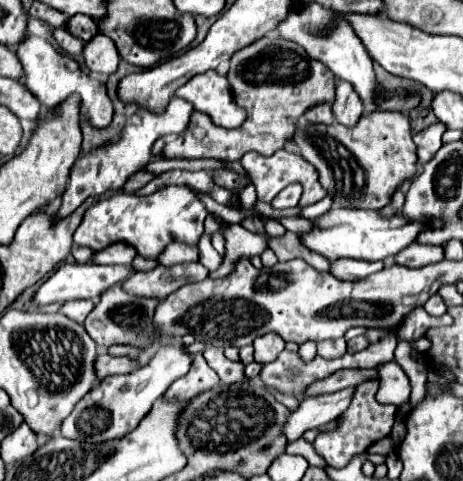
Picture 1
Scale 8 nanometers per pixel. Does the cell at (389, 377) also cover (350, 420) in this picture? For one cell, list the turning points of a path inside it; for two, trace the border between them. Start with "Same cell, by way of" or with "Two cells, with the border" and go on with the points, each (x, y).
Two cells, with the border (378, 379), (379, 390), (376, 394), (376, 400), (381, 401), (382, 404), (393, 404), (398, 407)

